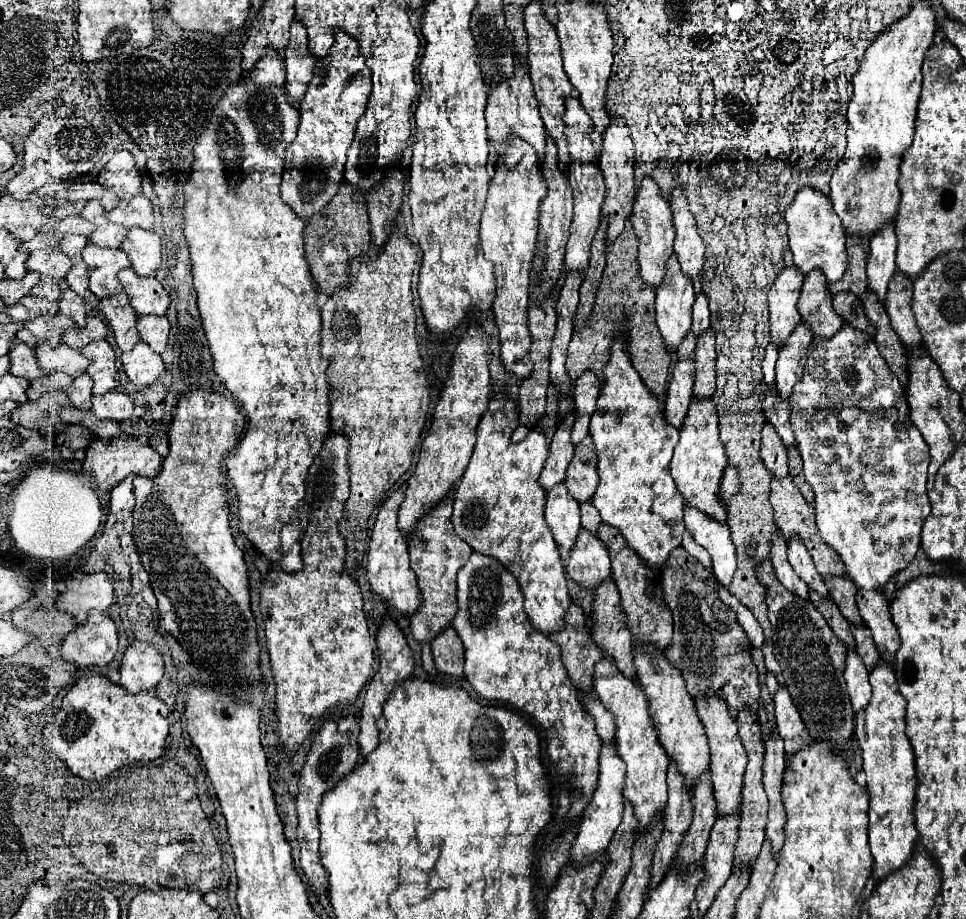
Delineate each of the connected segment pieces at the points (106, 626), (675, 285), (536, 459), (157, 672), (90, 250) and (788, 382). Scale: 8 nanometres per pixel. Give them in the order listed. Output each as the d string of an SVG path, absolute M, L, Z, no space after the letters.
M91 611L87 623L65 637L61 655L77 667L105 667L117 655L117 641L119 633L113 619L103 611Z
M677 255L667 259L663 283L657 289L657 325L667 347L677 349L687 331L691 329L691 307L695 291L691 279L683 275Z
M497 393L489 399L489 405L477 425L475 451L455 489L451 521L455 525L455 533L463 541L467 541L473 547L473 551L499 559L517 577L523 597L525 597L525 613L529 615L535 629L549 635L553 631L563 629L563 615L571 603L557 543L543 515L545 491L537 481L543 469L543 463L547 459L547 453L549 453L549 443L545 439L545 433L537 427L531 427L523 441L511 443L511 433L517 429L517 419L519 419L519 407L517 407L517 401L513 401L509 395Z
M137 641L127 647L121 661L121 685L129 693L153 691L163 677L163 659L155 647Z
M87 243L87 247L81 251L81 255L89 267L89 283L91 283L89 289L99 299L111 297L111 295L123 291L123 287L117 279L117 273L131 265L125 251Z
M799 323L795 327L795 331L791 333L791 339L787 343L783 343L783 347L779 349L775 385L783 399L787 399L791 395L793 385L803 375L803 367L807 361L807 347L811 341L813 341L811 329L803 327L803 323Z

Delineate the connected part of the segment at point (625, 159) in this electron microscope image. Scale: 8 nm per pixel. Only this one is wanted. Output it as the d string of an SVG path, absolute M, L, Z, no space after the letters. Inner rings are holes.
M611 115L607 131L603 133L603 149L599 157L599 167L605 177L607 193L605 193L605 203L603 203L603 213L609 215L609 229L607 229L607 245L617 239L617 235L623 231L625 219L633 211L635 203L635 179L633 179L633 167L635 167L635 153L633 153L633 141L629 127L623 123L623 119Z

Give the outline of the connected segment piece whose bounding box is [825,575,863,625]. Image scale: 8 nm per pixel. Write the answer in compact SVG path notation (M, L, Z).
M827 575L825 585L829 589L831 599L837 603L837 607L845 615L845 619L853 625L863 623L863 619L859 617L859 611L857 611L857 603L855 603L855 595L857 595L855 583L851 583L851 579L847 579L847 575L845 577Z

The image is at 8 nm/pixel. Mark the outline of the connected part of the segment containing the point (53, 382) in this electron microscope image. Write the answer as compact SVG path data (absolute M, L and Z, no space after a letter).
M63 373L45 375L45 377L31 381L31 389L27 391L27 397L29 397L29 401L37 401L37 399L41 399L43 393L61 391L61 389L65 389L65 385L71 385L71 377L67 377Z

